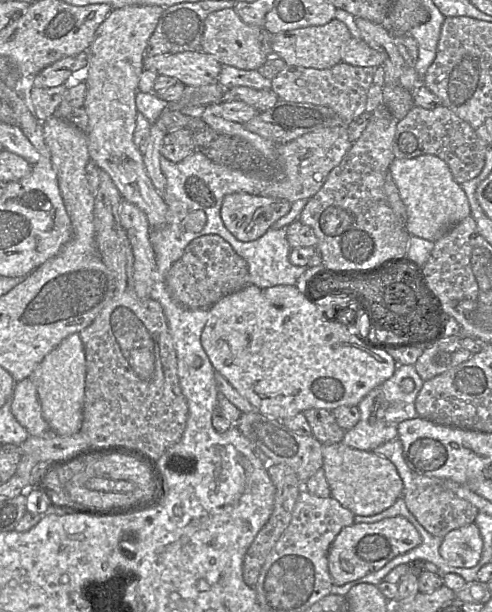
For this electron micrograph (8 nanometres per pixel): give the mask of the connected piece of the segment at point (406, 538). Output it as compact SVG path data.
M402 516L384 518L374 523L354 523L344 527L328 551L328 569L332 584L343 585L377 571L394 557L418 546L422 541L415 526Z

